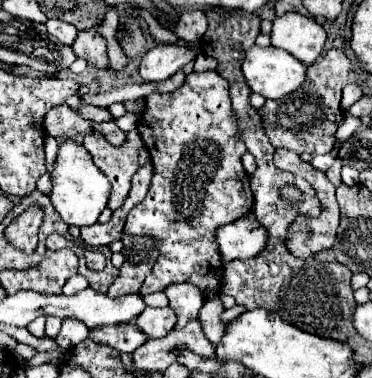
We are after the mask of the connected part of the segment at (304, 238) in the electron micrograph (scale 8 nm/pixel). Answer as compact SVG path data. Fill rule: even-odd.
M276 148L274 152L274 164L276 168L280 170L288 170L292 174L298 174L298 176L304 176L312 188L316 190L316 196L322 204L322 214L318 218L304 218L304 216L298 216L298 220L292 222L292 226L288 228L288 236L286 236L286 244L288 244L288 250L296 256L296 258L310 258L314 256L316 252L320 250L328 250L334 246L336 242L336 230L340 226L340 208L338 208L338 200L336 200L336 188L334 184L328 180L328 176L324 172L318 172L314 170L308 162L302 162L298 154L286 150L286 148Z

